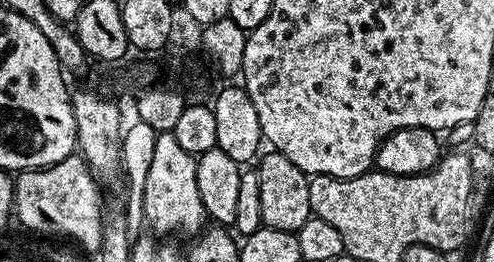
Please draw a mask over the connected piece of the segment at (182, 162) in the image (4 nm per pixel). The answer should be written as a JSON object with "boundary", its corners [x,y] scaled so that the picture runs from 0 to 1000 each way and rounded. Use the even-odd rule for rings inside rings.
{"boundary":[[[328,504],[318,515],[289,748],[291,847],[314,878],[306,878],[314,897],[344,901],[336,893],[360,893],[370,878],[383,901],[393,901],[419,859],[417,798],[413,779],[405,779],[405,733],[397,733],[399,622],[395,592],[364,565],[352,508]]]}

